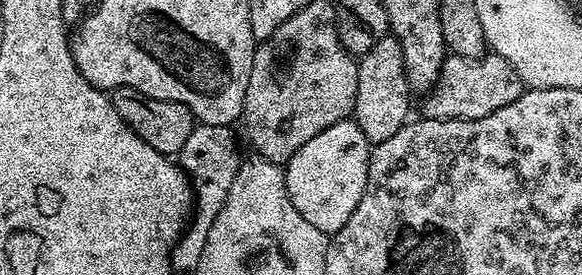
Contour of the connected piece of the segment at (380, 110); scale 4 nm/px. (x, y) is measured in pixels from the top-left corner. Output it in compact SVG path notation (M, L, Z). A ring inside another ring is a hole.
M388 33L358 59L356 105L352 118L370 144L383 143L388 141L388 137L400 133L400 129L411 118L410 95L412 88L406 79L404 53L398 40Z

